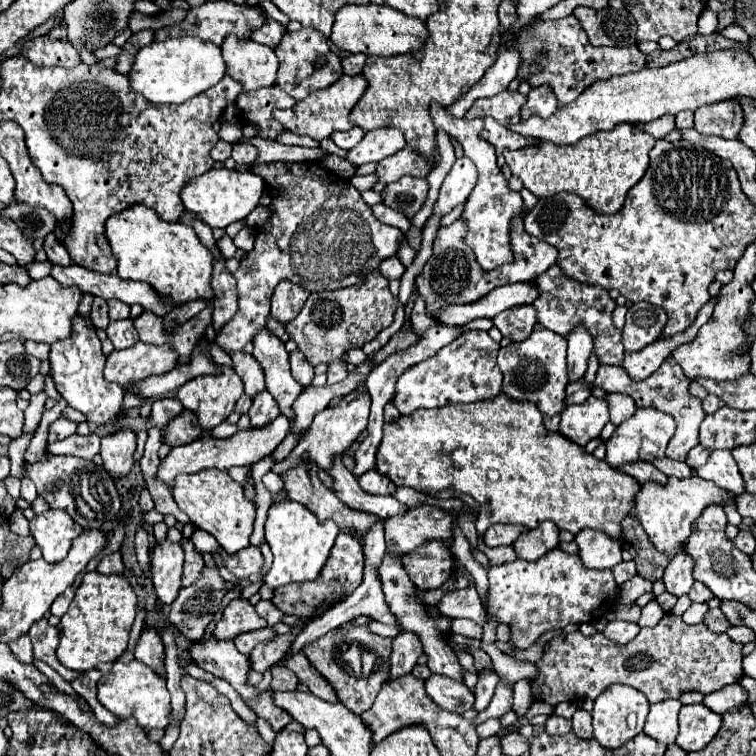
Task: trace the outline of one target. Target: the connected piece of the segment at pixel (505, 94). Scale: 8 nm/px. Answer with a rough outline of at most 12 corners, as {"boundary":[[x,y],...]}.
{"boundary":[[501,91],[477,99],[465,121],[493,117],[511,127],[521,121],[525,97],[519,91]]}

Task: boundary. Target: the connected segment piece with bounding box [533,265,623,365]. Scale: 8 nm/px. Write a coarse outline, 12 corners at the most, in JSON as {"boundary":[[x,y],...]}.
{"boundary":[[553,265],[537,277],[537,321],[561,337],[585,325],[599,365],[621,365],[617,303]]}

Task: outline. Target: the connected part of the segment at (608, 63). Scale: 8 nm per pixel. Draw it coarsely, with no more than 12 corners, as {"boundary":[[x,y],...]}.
{"boundary":[[533,17],[507,39],[557,107],[647,67],[637,47],[593,47],[581,23]]}

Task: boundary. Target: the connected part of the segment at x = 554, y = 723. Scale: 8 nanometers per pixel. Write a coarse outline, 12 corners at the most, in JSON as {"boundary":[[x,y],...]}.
{"boundary":[[551,715],[545,731],[565,735],[571,731],[571,719]]}

